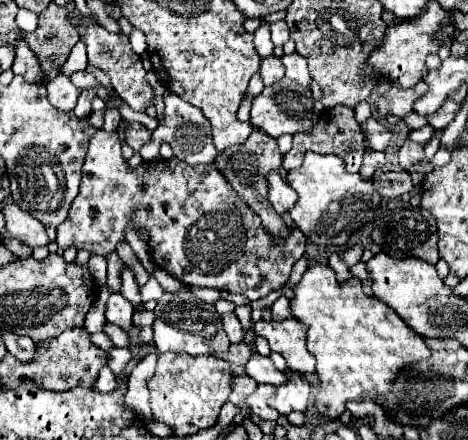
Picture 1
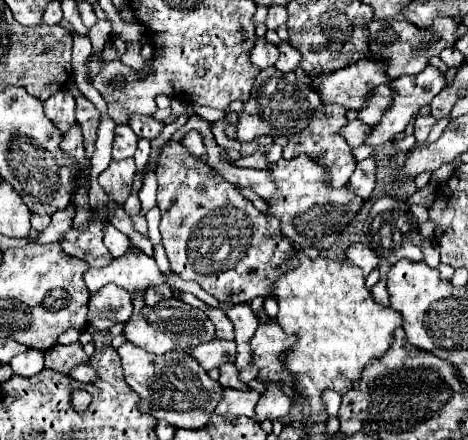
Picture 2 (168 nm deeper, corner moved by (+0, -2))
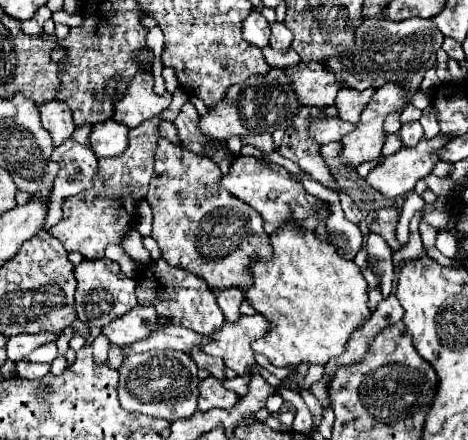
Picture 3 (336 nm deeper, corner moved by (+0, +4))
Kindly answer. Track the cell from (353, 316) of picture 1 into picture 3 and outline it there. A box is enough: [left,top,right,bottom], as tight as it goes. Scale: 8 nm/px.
[245,223,371,366]

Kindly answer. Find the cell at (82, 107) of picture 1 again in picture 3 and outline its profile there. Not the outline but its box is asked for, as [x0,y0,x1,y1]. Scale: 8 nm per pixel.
[43,140,97,230]

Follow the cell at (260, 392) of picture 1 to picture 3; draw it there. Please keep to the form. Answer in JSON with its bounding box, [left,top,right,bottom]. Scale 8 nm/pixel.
[197,376,237,412]

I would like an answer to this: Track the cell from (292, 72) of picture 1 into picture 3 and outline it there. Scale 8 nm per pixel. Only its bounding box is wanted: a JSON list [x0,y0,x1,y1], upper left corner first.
[269,22,293,50]

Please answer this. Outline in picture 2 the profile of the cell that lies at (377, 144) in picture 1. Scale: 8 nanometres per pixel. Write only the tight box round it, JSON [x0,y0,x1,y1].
[341,118,371,148]

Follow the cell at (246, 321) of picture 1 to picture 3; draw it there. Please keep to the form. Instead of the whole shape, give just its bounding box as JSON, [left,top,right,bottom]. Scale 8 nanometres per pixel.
[213,288,243,322]

